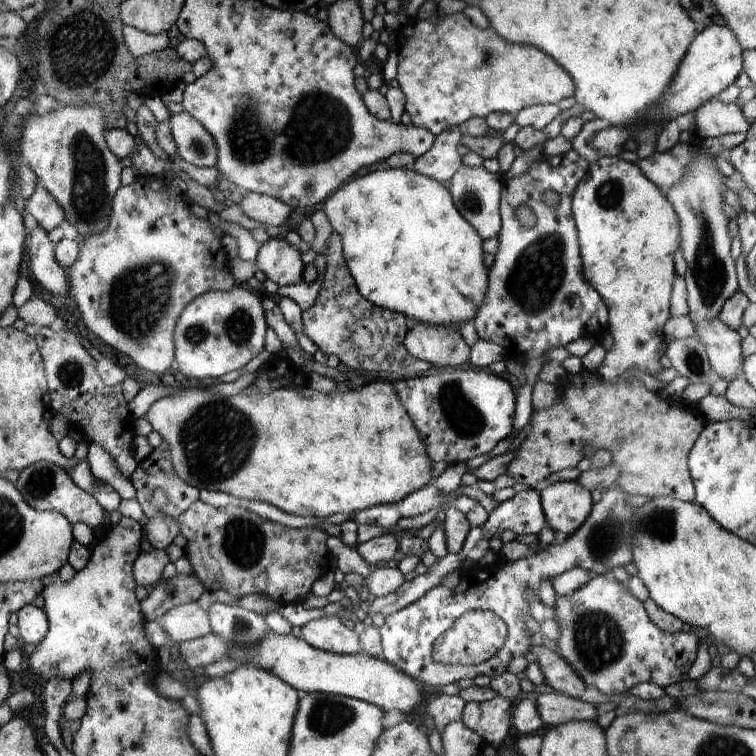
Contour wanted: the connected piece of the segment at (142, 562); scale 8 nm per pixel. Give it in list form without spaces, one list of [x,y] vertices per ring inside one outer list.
[[[154,549],[148,553],[143,552],[133,564],[133,577],[137,586],[151,589],[160,579],[162,572],[170,564],[168,555],[162,549]]]

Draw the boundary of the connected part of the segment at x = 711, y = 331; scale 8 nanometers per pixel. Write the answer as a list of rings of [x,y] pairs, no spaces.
[[[716,318],[710,323],[697,323],[695,332],[707,348],[709,363],[714,379],[722,378],[729,384],[742,378],[743,362],[741,338],[723,321]]]

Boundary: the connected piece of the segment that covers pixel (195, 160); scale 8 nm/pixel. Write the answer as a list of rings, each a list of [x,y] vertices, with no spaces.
[[[186,111],[171,114],[171,133],[177,146],[176,156],[197,167],[217,166],[218,155],[212,135]]]

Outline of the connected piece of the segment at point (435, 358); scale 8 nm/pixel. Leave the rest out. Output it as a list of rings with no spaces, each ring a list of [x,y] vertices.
[[[420,322],[405,336],[407,351],[420,361],[439,369],[463,368],[471,346],[456,327],[434,327]]]

